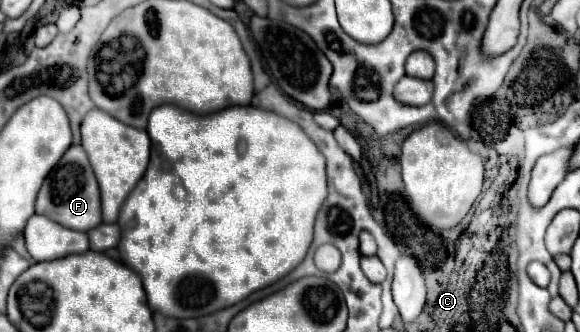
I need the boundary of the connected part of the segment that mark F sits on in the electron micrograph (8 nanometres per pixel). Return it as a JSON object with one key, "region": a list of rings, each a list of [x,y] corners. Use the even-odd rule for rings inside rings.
{"region":[[[70,146],[60,162],[52,168],[52,172],[46,176],[38,198],[36,198],[36,214],[42,214],[70,230],[88,232],[90,228],[96,228],[102,222],[100,212],[100,192],[94,178],[94,172],[90,168],[88,156],[82,150],[82,146]]]}

